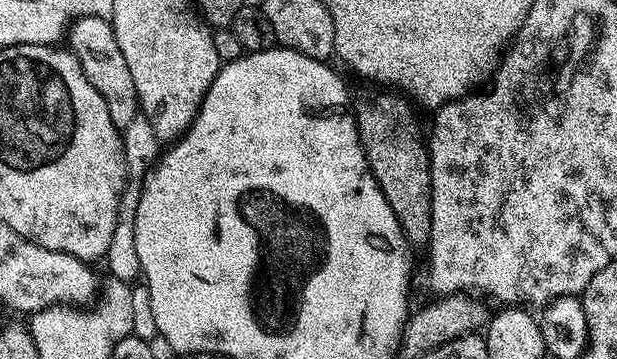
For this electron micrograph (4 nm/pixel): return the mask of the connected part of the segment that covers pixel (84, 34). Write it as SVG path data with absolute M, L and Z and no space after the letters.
M80 18L69 29L66 42L82 64L86 80L90 80L102 100L106 100L106 108L110 108L110 120L114 120L116 129L122 132L138 117L141 109L138 88L134 88L134 76L130 76L126 56L122 56L122 48L118 48L111 21L107 18Z

